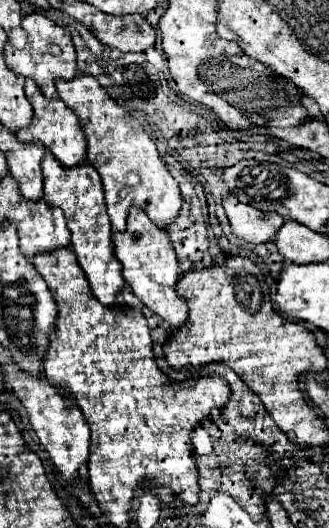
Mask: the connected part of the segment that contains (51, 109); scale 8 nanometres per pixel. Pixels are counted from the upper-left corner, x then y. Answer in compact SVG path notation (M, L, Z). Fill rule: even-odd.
M32 77L26 79L26 97L34 107L34 117L28 127L24 127L16 133L16 137L26 143L28 141L42 141L44 147L48 151L52 151L54 157L66 167L74 167L74 165L82 163L86 159L86 135L82 131L82 125L80 125L76 113L72 109L68 109L62 99L46 99Z

